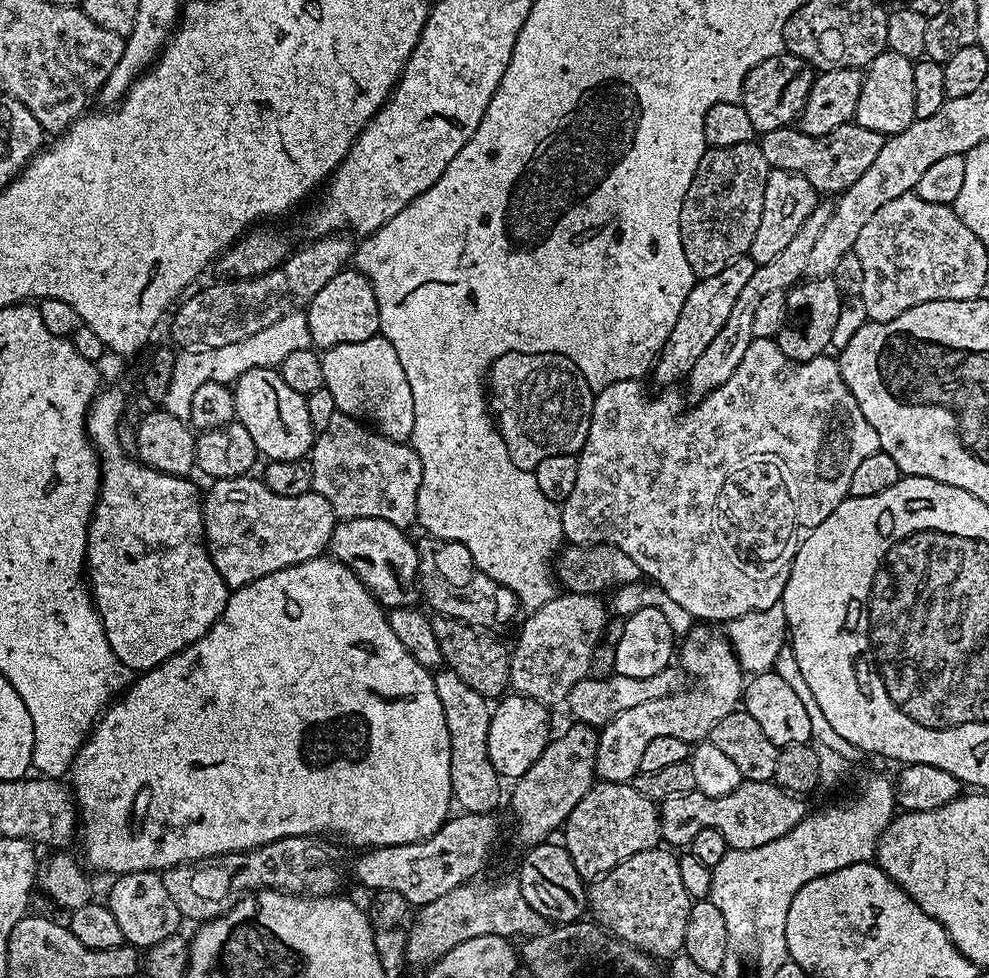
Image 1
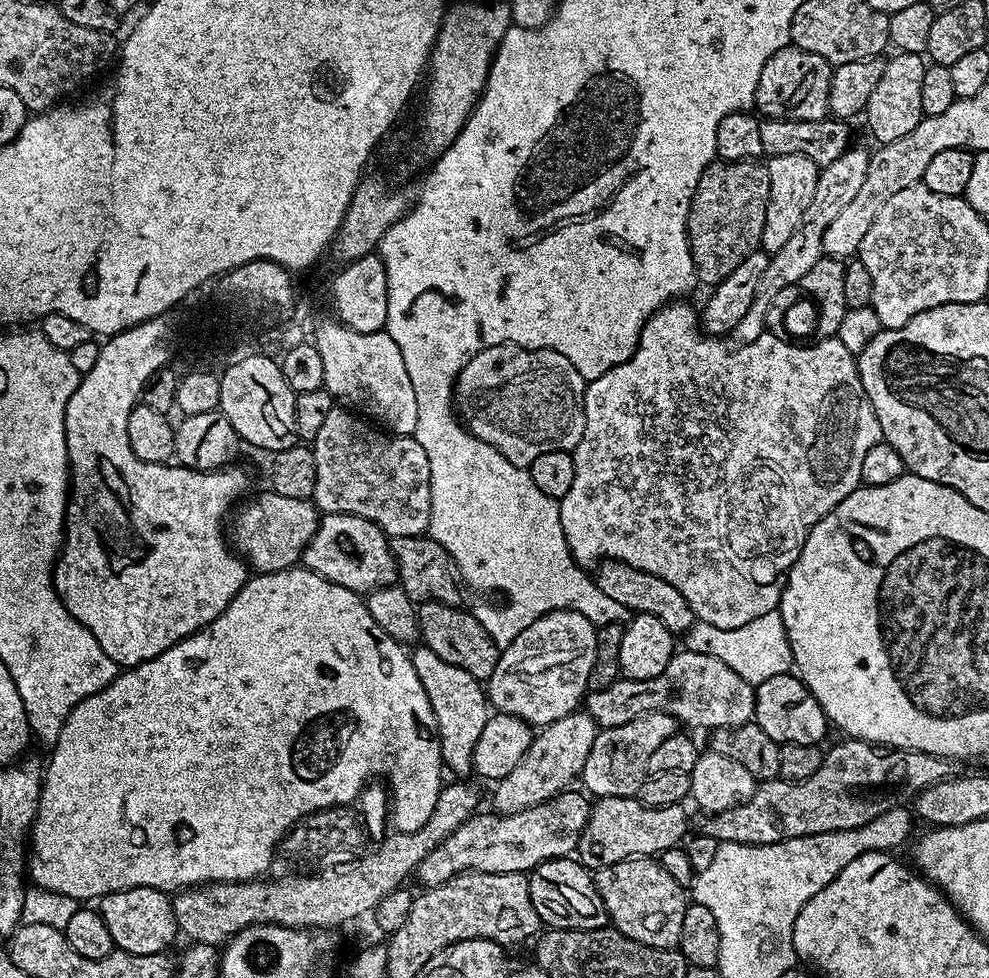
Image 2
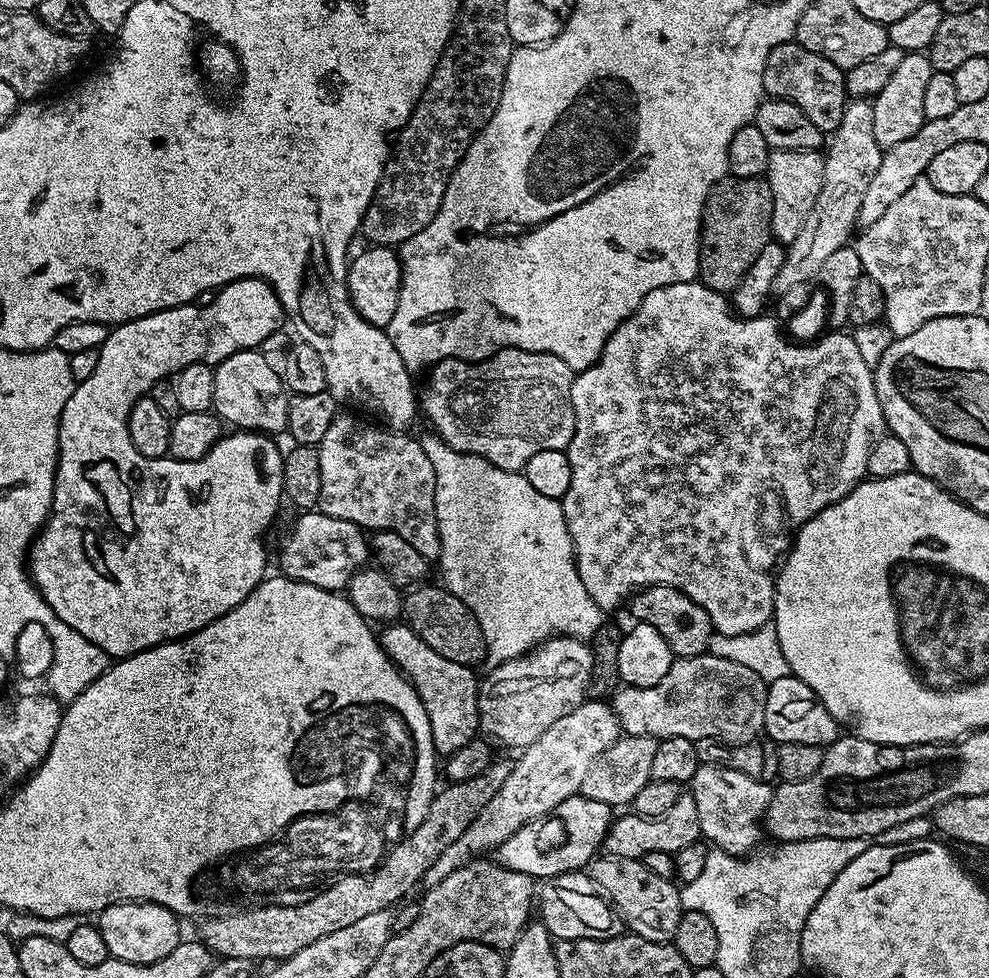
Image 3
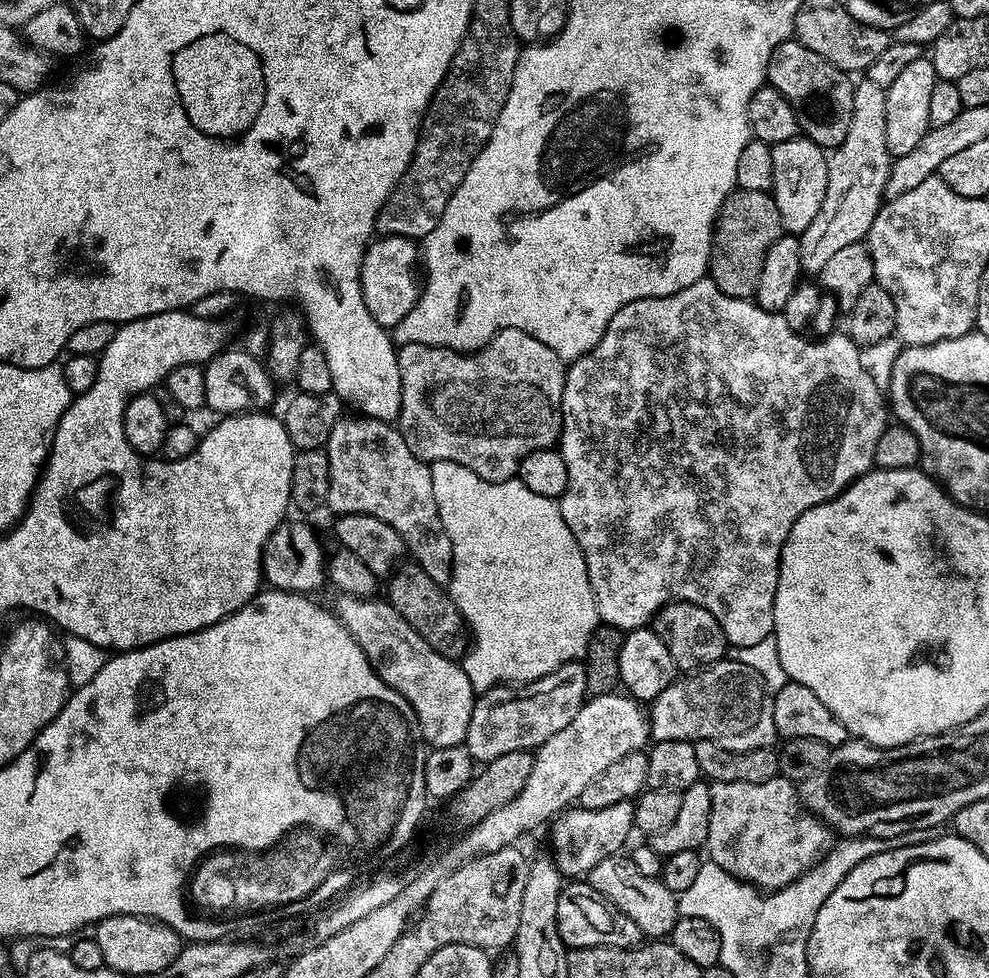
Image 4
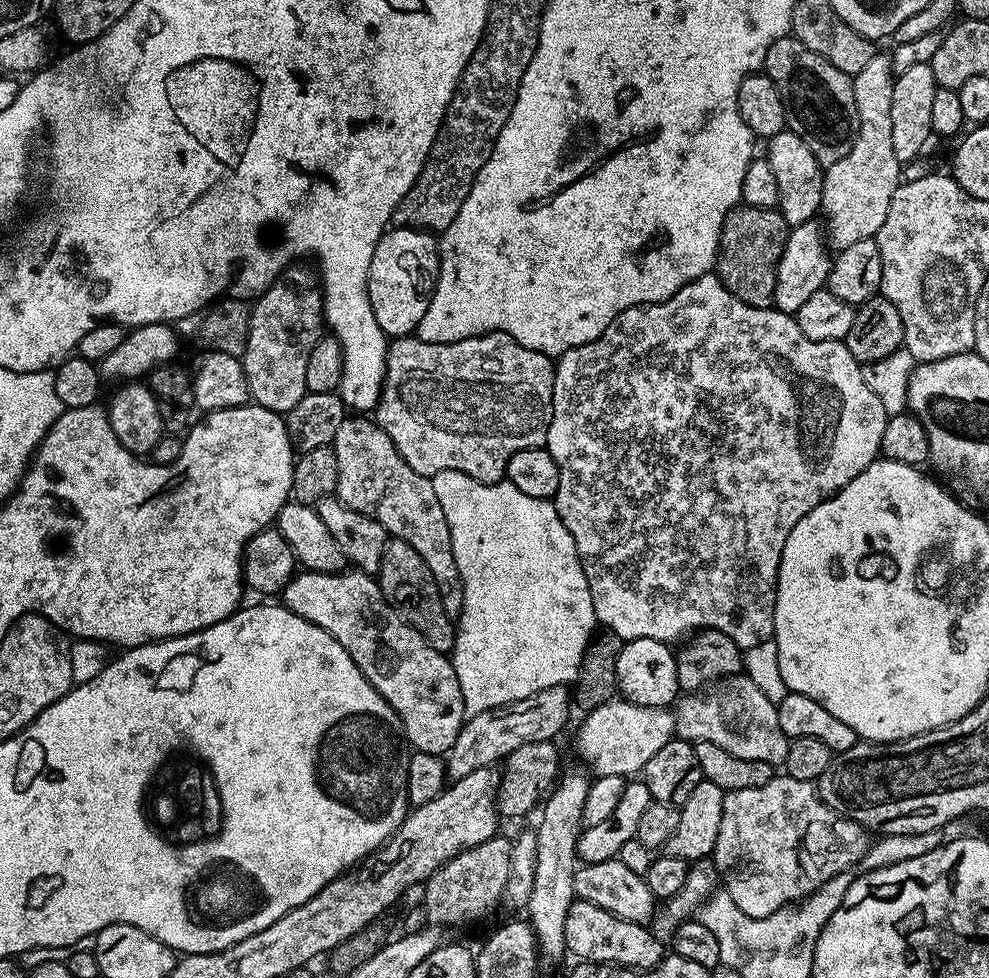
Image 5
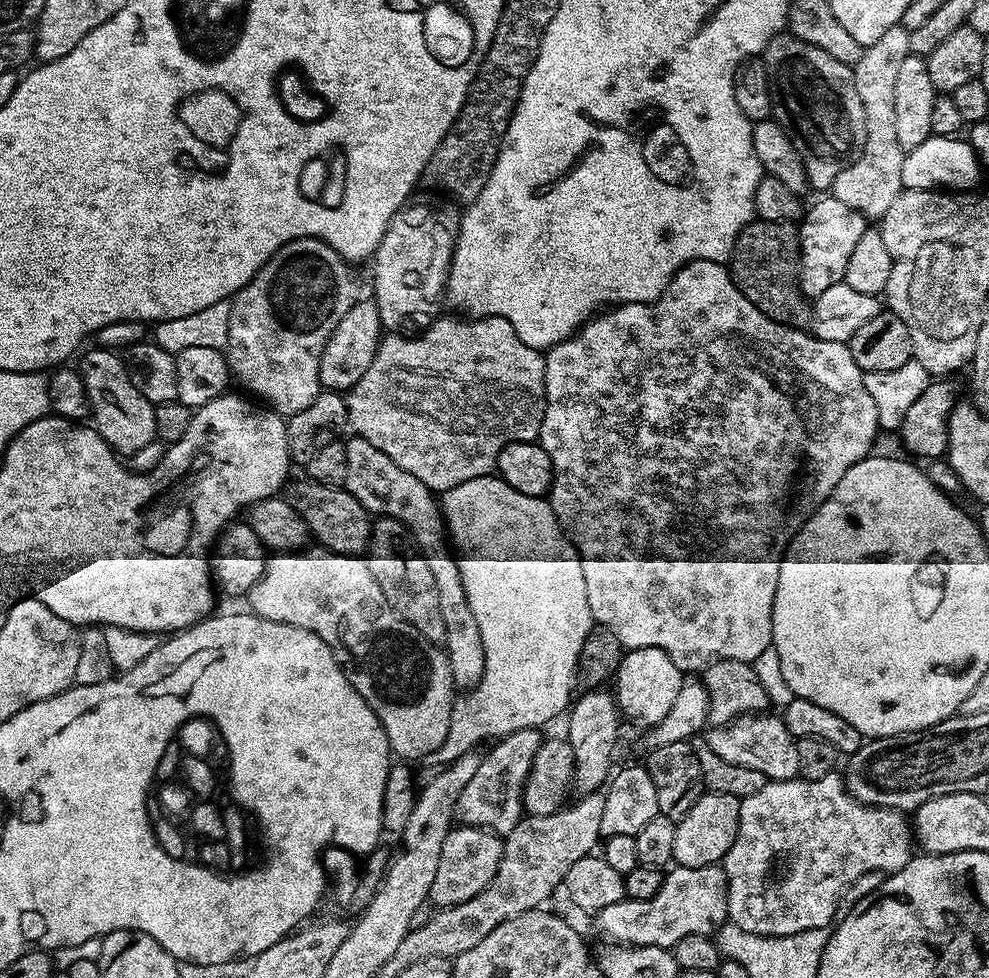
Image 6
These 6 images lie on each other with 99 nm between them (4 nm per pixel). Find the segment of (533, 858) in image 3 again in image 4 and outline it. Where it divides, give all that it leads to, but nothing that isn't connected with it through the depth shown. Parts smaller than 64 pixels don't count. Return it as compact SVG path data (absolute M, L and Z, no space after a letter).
M630 800L614 802L602 810L590 810L583 806L572 806L555 817L556 829L552 832L551 859L556 861L556 869L564 878L584 878L598 862L608 856L617 855L620 848L634 832L635 803Z

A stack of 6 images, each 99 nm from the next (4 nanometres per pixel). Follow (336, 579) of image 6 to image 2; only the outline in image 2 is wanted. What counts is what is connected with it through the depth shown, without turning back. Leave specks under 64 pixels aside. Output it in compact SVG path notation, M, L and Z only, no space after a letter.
M416 646L410 652L414 674L418 674L418 682L422 682L422 690L426 690L426 698L430 698L430 710L434 710L436 733L440 739L440 758L445 769L453 772L453 777L468 778L473 775L472 758L478 738L490 717L490 705L485 685L466 674L459 666L438 658L434 650Z

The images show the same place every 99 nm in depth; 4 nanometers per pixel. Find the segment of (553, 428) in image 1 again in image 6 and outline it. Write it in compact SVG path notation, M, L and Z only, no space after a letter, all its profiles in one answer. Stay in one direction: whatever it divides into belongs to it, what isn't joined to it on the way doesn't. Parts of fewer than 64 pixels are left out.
M444 316L432 321L427 328L419 334L388 334L381 339L378 350L374 354L374 362L370 362L370 370L358 378L358 382L347 393L348 422L351 431L357 436L366 438L370 446L378 446L382 454L390 458L390 462L398 462L406 474L414 474L418 482L422 482L433 493L443 494L458 486L462 482L470 482L470 478L487 476L495 469L496 459L500 451L507 444L514 442L535 441L540 434L542 418L544 417L544 356L541 349L526 346L522 338L501 316L481 316L479 318L461 318L456 316Z

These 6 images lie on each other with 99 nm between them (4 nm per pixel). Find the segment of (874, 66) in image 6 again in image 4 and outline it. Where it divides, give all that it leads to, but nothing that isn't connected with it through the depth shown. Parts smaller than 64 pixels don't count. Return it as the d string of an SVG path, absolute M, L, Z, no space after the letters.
M861 79L854 87L854 118L850 131L828 156L828 181L822 210L805 232L799 233L800 266L805 273L819 274L826 261L846 246L861 243L867 237L874 218L885 203L884 191L892 174L893 156L886 150L886 89Z

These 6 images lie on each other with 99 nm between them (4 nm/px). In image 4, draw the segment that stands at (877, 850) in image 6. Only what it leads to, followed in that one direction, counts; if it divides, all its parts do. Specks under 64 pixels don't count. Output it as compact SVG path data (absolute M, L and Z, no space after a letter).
M779 775L770 782L718 782L710 787L710 830L706 856L753 888L785 888L832 849L834 833L824 821L802 811L798 788Z

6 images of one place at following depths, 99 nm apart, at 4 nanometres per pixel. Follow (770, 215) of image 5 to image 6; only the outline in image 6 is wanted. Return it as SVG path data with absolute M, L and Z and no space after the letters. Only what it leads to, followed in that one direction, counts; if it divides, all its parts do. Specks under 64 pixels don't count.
M759 218L746 225L732 247L732 281L762 314L791 328L807 329L812 322L809 297L800 291L800 233L791 220L770 222Z

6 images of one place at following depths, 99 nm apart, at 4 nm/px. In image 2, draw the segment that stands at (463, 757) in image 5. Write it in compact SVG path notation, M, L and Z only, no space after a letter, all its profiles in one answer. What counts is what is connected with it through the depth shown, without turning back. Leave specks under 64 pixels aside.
M557 610L546 614L542 618L538 618L529 628L522 630L522 634L518 634L518 638L514 638L514 642L510 642L503 648L500 653L500 661L498 666L494 666L494 674L490 674L490 678L486 681L486 691L488 693L489 705L497 713L517 716L525 723L531 726L547 726L558 722L558 718L566 718L572 712L577 711L581 707L580 699L586 696L588 692L588 679L590 678L590 666L594 666L594 650L596 649L596 630L597 625L591 624L586 618L582 618L582 614L578 614L574 610Z

